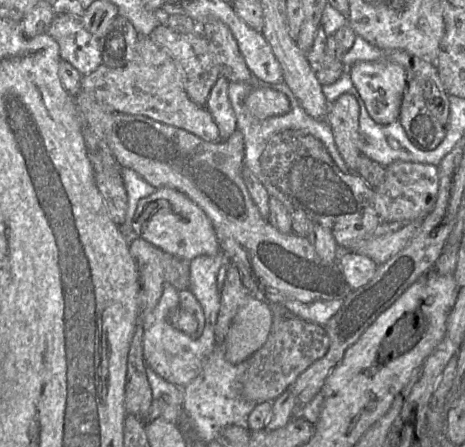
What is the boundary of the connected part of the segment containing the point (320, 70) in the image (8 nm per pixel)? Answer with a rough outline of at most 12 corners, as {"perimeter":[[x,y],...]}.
{"perimeter":[[320,26],[306,59],[322,86],[347,70]]}

